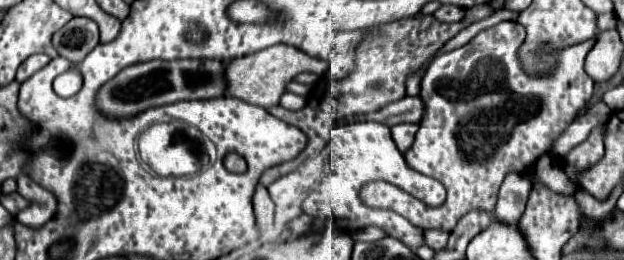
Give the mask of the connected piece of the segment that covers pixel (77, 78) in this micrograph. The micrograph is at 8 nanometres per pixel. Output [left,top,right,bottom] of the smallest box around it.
[53,70,83,97]

